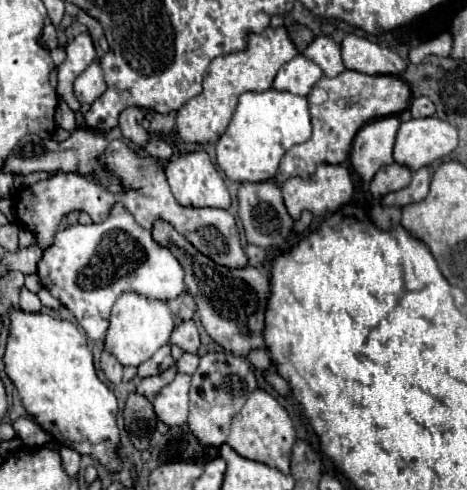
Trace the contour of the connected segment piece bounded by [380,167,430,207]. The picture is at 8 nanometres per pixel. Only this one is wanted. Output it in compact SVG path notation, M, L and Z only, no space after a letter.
M418 169L412 173L412 183L400 191L394 191L394 193L388 193L382 197L382 205L384 207L406 207L410 203L418 203L422 201L426 195L428 195L428 189L430 189L430 173L428 169Z

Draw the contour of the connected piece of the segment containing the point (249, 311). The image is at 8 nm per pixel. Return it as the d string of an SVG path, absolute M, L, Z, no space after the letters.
M162 219L154 221L152 237L160 247L170 249L170 253L180 261L184 269L184 285L196 301L202 327L220 347L238 357L248 357L248 353L254 349L266 349L264 313L270 297L270 279L264 269L220 267L210 257L202 255L194 245L186 241L184 235L174 231L174 227L170 227L170 223Z

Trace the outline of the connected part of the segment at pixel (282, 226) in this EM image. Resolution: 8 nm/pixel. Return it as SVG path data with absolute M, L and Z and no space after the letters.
M274 181L240 185L238 203L240 203L238 215L240 215L242 223L244 223L248 243L258 245L262 249L286 249L288 247L288 239L292 235L294 219L288 215L286 207L284 207L284 201L282 201L280 187Z

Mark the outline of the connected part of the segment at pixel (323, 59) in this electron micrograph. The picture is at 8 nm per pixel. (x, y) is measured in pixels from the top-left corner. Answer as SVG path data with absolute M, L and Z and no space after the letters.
M316 37L304 49L302 55L306 55L308 59L314 59L314 63L318 63L318 67L322 67L326 77L336 77L338 73L344 71L342 57L340 57L340 47L330 37Z

